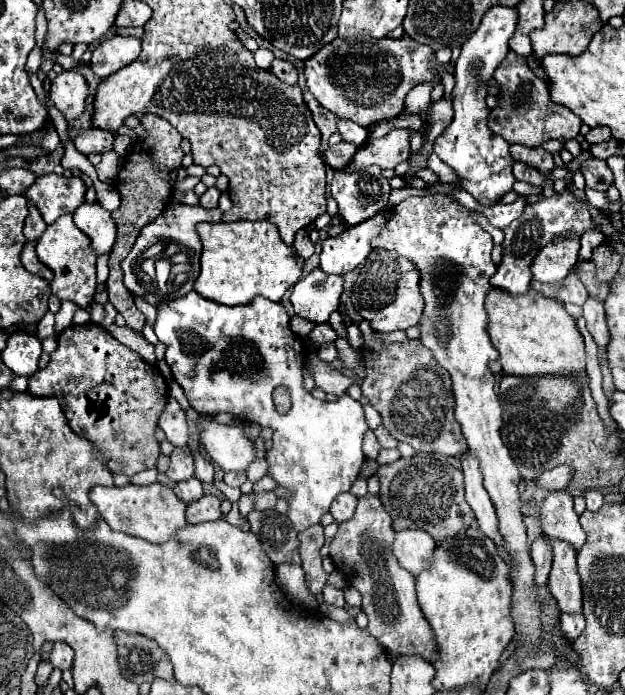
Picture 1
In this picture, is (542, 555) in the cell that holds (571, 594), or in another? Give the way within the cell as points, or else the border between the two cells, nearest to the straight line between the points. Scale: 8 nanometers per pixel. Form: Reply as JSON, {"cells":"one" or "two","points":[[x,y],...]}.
{"cells":"two","points":[[547,538],[549,545],[552,547],[553,552],[553,562],[549,573],[547,585]]}

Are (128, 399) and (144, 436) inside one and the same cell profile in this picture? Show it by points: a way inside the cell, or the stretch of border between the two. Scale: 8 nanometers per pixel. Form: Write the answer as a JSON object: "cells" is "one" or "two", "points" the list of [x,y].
{"cells":"one","points":[[140,412]]}

